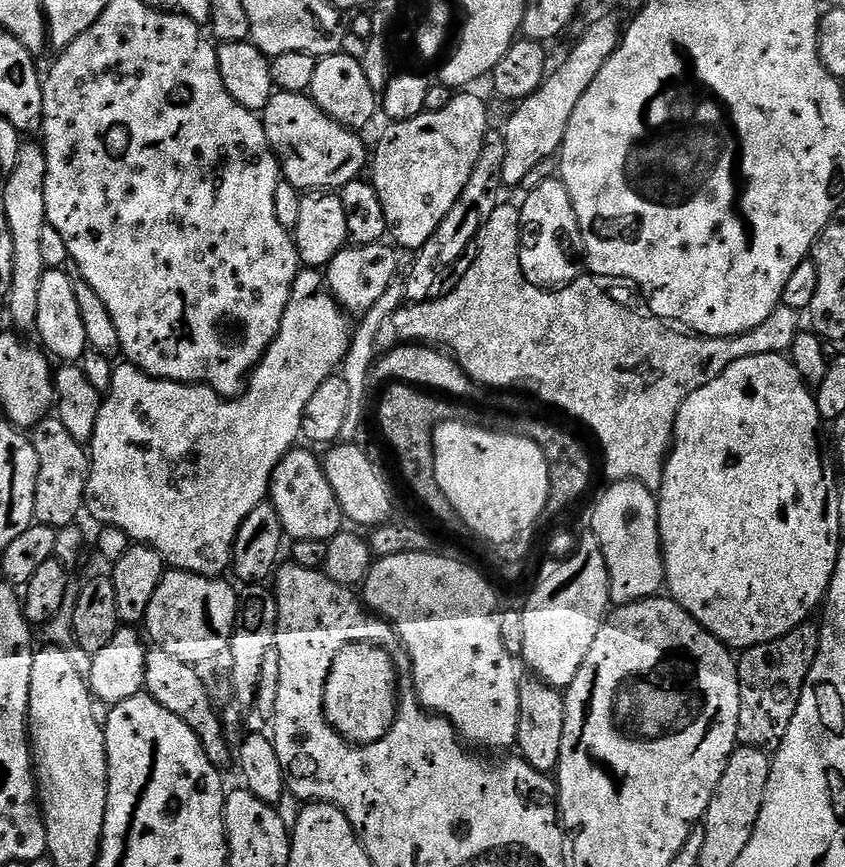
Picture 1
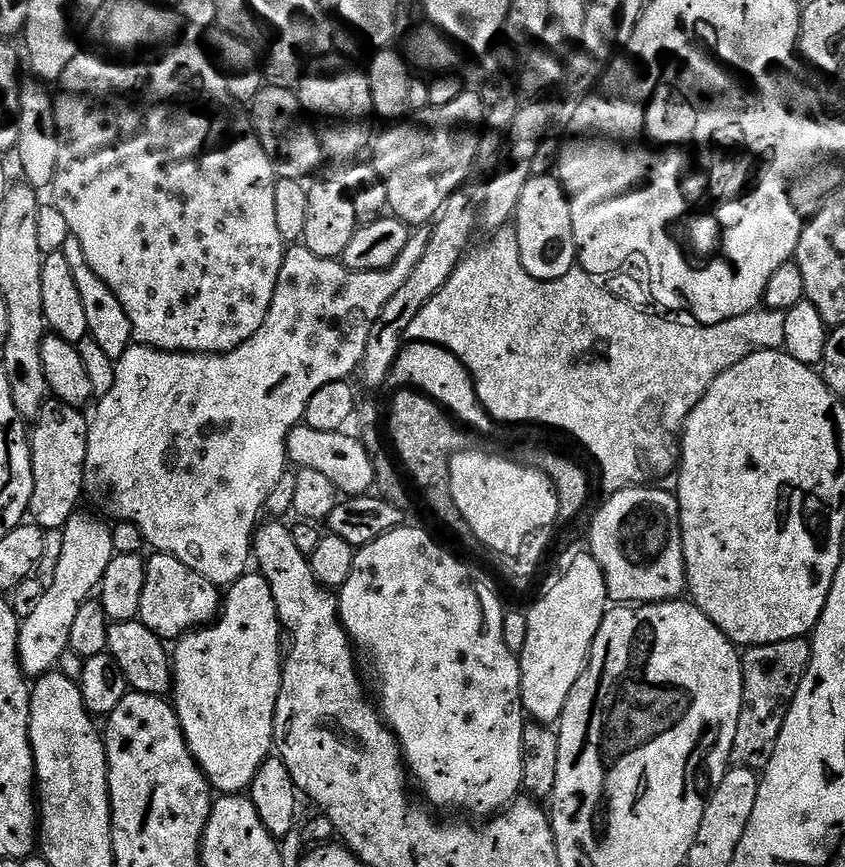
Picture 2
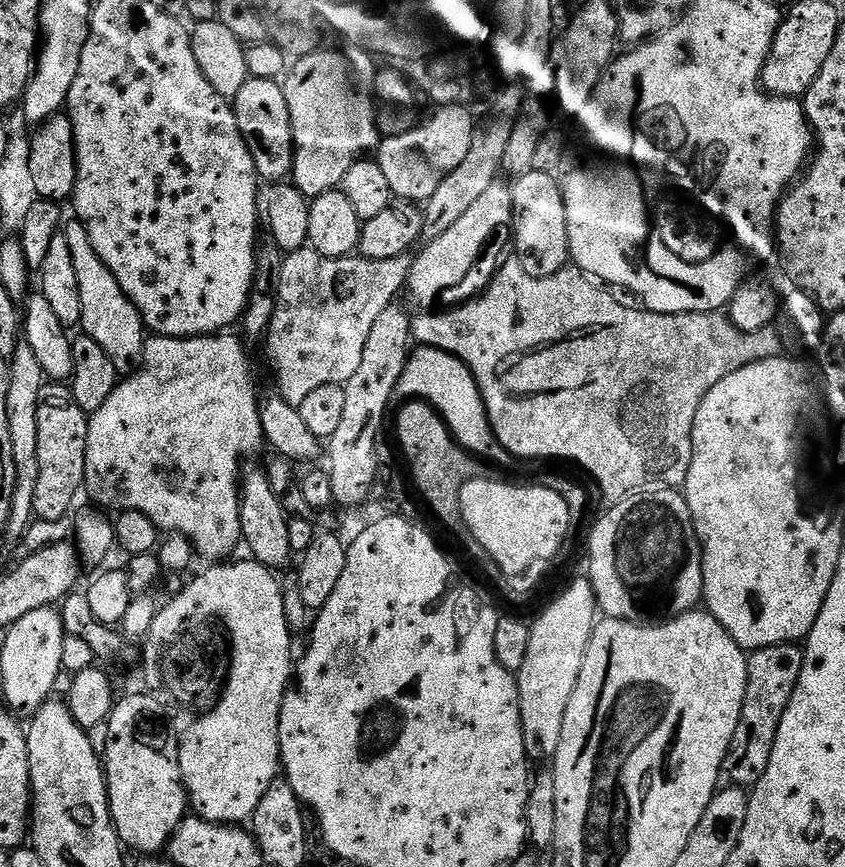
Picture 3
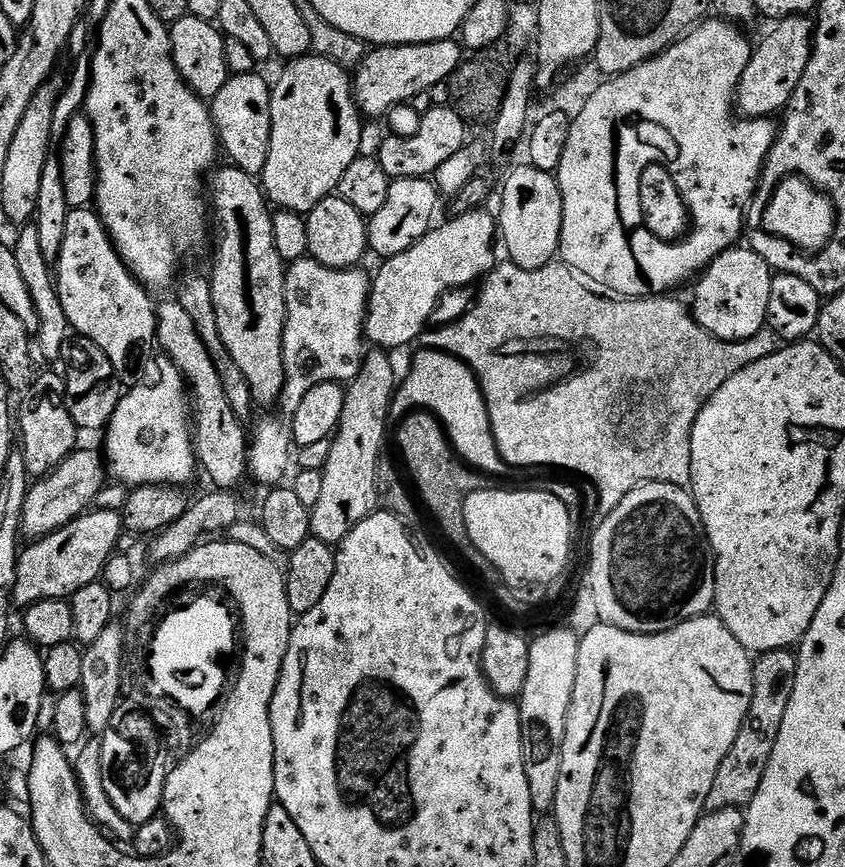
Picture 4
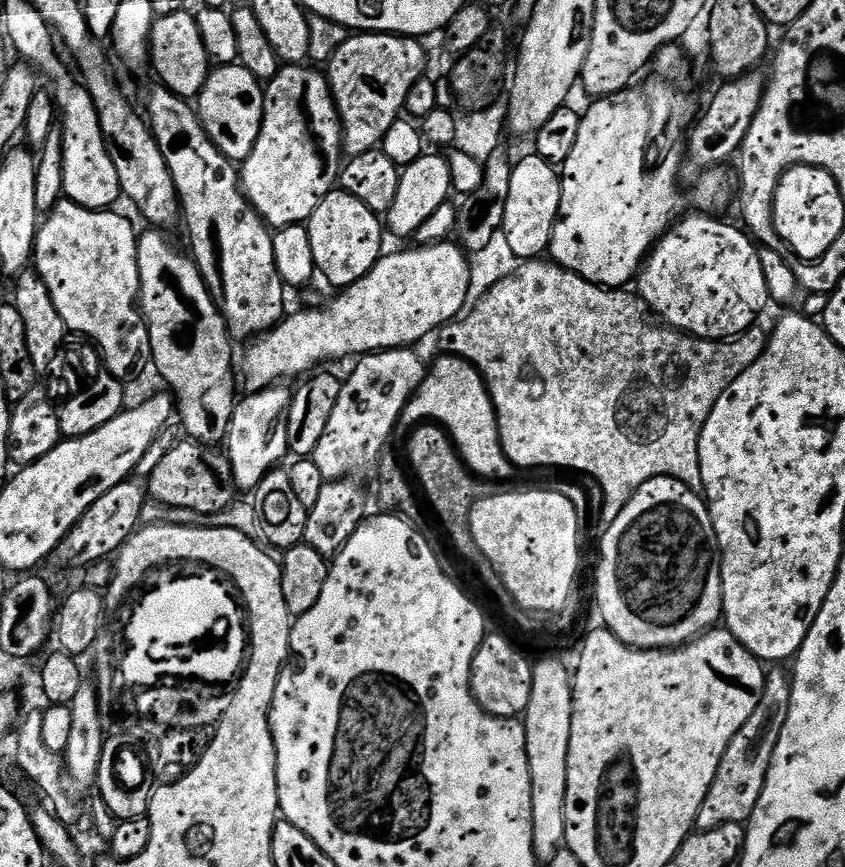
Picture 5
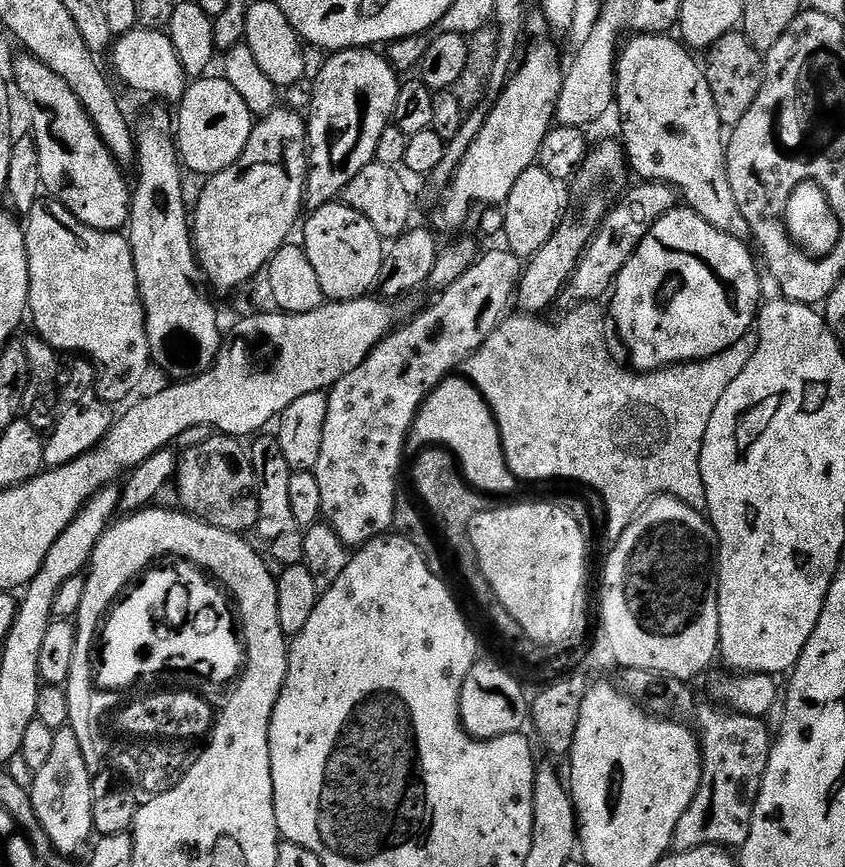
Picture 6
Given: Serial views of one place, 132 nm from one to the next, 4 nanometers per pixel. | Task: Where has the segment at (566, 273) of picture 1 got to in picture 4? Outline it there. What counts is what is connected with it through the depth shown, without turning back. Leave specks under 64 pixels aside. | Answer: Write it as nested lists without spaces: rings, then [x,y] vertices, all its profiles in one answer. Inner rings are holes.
[[[531,166],[516,168],[504,184],[498,211],[498,232],[508,247],[507,259],[522,270],[538,270],[553,263],[560,250],[562,194],[555,175]]]

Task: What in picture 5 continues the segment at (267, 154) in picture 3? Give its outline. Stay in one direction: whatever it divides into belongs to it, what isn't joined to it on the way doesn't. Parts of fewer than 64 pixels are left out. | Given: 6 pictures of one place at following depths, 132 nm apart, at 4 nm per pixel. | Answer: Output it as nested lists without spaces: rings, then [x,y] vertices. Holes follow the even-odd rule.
[[[238,62],[217,67],[199,94],[198,111],[206,134],[216,143],[218,150],[222,150],[230,161],[243,162],[254,142],[258,142],[262,130],[264,88],[261,81]]]

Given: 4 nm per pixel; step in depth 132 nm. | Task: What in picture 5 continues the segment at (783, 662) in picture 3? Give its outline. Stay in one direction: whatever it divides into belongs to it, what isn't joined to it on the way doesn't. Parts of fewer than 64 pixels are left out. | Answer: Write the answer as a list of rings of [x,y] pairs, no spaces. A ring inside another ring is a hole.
[[[776,666],[773,667],[776,668],[767,673],[764,678],[764,693],[762,694],[762,698],[758,702],[758,710],[754,710],[754,714],[750,714],[750,719],[746,722],[746,726],[742,726],[742,730],[738,730],[738,734],[734,734],[734,742],[730,742],[730,746],[726,746],[726,754],[722,754],[722,762],[718,766],[718,774],[714,774],[714,782],[710,786],[710,790],[706,794],[706,802],[702,802],[702,810],[698,810],[698,818],[696,819],[696,828],[699,829],[699,831],[705,832],[706,830],[714,830],[718,826],[726,826],[727,824],[742,824],[742,825],[747,825],[747,822],[749,818],[754,814],[754,806],[758,806],[758,798],[762,798],[762,786],[766,786],[766,774],[770,770],[770,758],[774,758],[774,746],[778,746],[778,738],[782,738],[782,726],[786,726],[786,714],[790,714],[790,694],[792,693],[792,677],[789,675],[789,673],[786,671],[785,673],[783,672],[782,669],[783,667]]]

